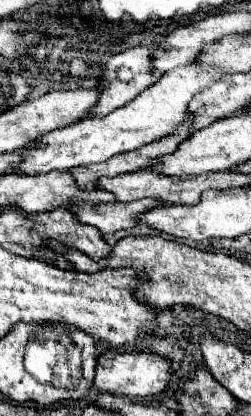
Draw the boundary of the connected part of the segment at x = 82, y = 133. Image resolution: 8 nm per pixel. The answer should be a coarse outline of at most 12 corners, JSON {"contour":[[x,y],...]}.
{"contour":[[190,63],[106,117],[46,133],[16,171],[72,169],[178,129],[226,71]]}

